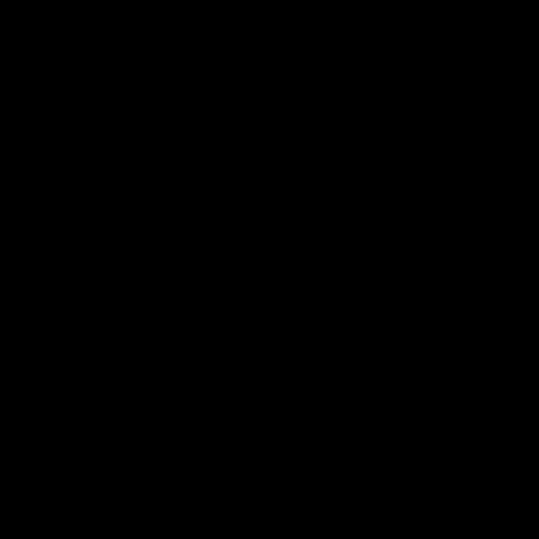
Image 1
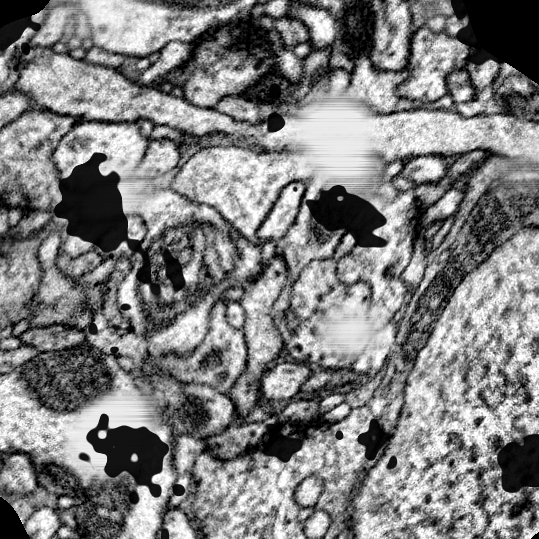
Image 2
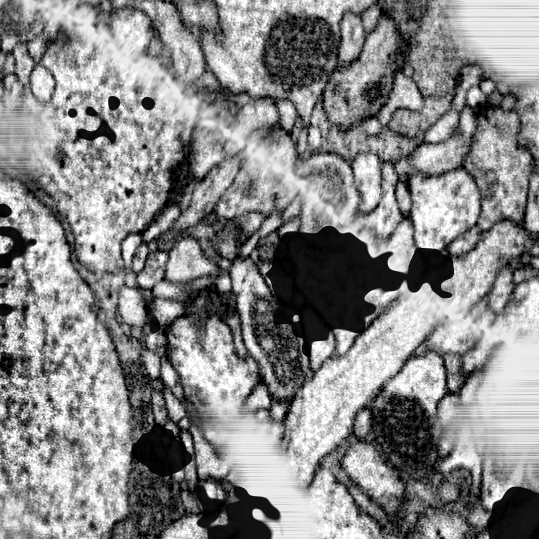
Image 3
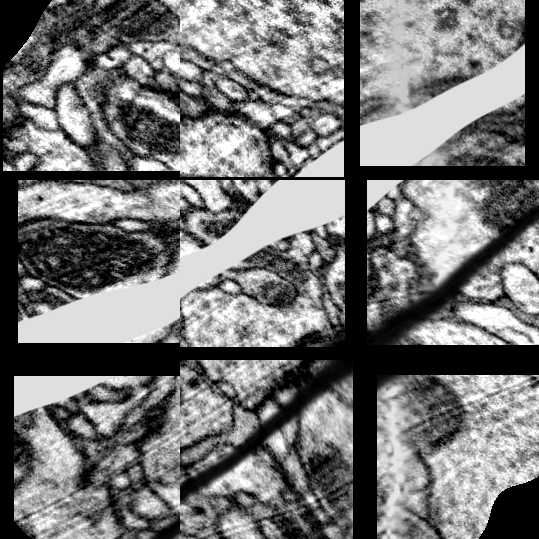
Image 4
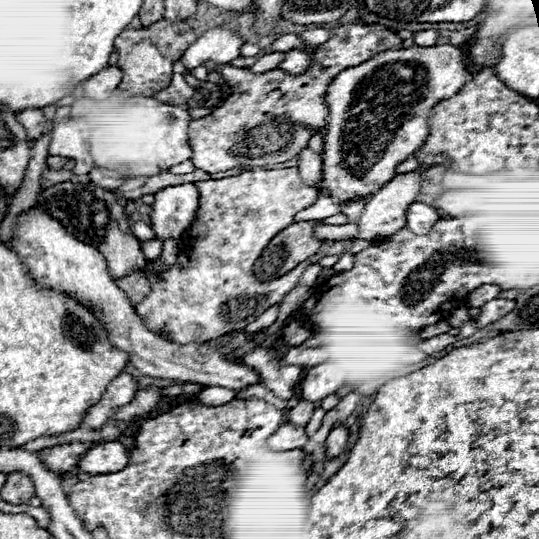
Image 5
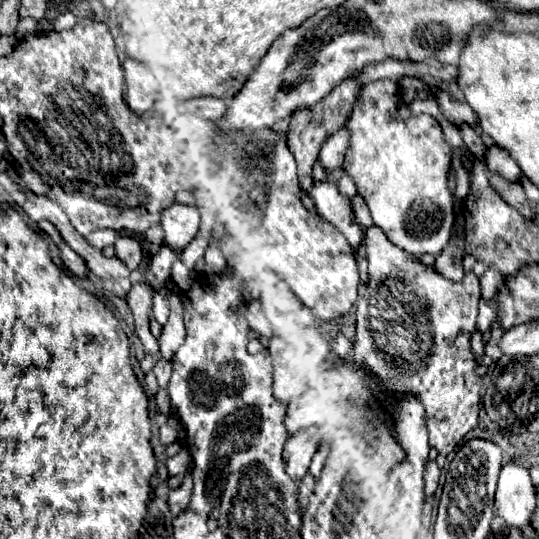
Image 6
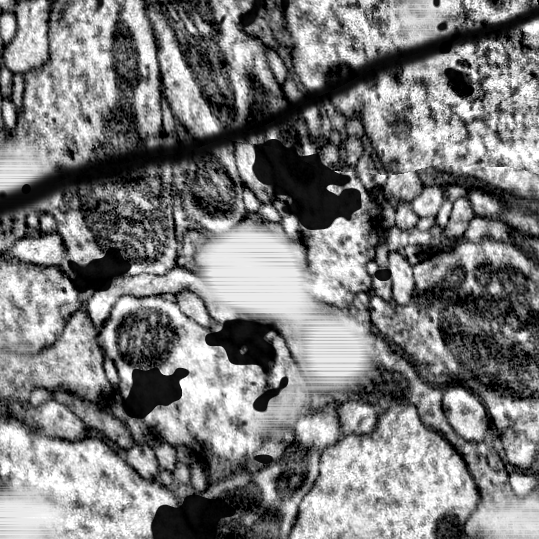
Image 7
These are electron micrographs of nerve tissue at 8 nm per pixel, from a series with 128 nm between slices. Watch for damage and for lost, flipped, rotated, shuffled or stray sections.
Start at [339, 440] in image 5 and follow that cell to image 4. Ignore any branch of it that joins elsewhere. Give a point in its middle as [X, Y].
[324, 125]

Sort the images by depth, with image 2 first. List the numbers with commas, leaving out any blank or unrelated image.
2, 3, 4, 5, 6, 7

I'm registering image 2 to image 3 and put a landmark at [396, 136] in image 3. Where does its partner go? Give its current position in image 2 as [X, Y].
[85, 251]

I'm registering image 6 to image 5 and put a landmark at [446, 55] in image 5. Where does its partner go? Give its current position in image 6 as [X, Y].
[414, 479]

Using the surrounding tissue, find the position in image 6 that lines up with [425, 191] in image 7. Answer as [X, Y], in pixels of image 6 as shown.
[112, 287]

